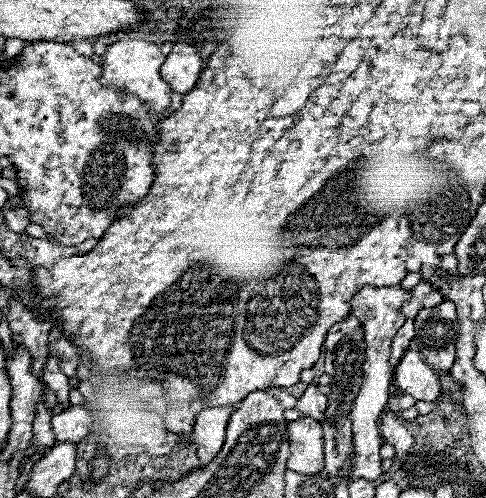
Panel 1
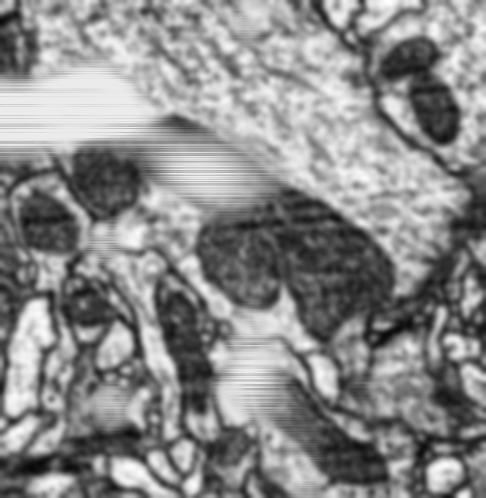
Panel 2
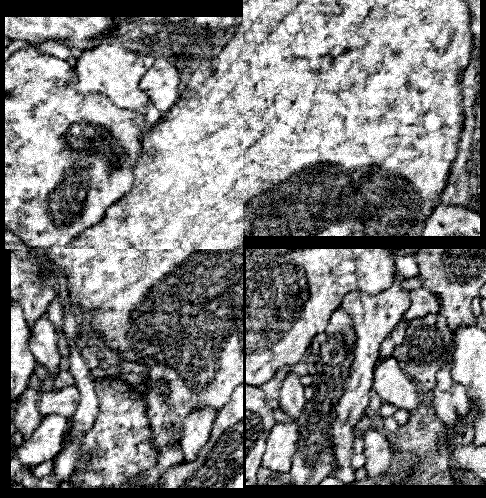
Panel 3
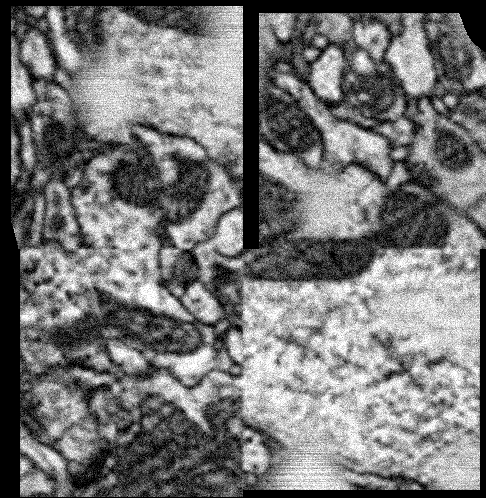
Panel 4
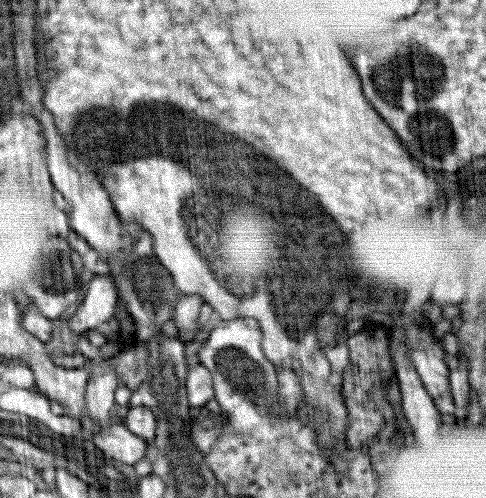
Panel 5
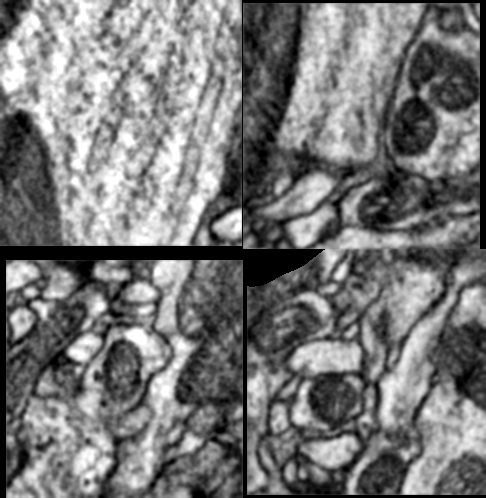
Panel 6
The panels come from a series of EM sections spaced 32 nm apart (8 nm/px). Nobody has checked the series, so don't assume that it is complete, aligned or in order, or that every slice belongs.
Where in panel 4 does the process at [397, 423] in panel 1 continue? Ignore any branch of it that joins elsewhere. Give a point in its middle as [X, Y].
[281, 17]

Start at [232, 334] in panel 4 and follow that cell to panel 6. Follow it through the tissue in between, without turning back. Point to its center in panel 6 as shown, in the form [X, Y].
[136, 291]

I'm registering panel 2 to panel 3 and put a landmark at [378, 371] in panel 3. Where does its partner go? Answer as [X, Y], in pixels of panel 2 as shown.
[133, 330]

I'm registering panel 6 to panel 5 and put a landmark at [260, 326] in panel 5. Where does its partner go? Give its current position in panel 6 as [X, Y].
[169, 361]

